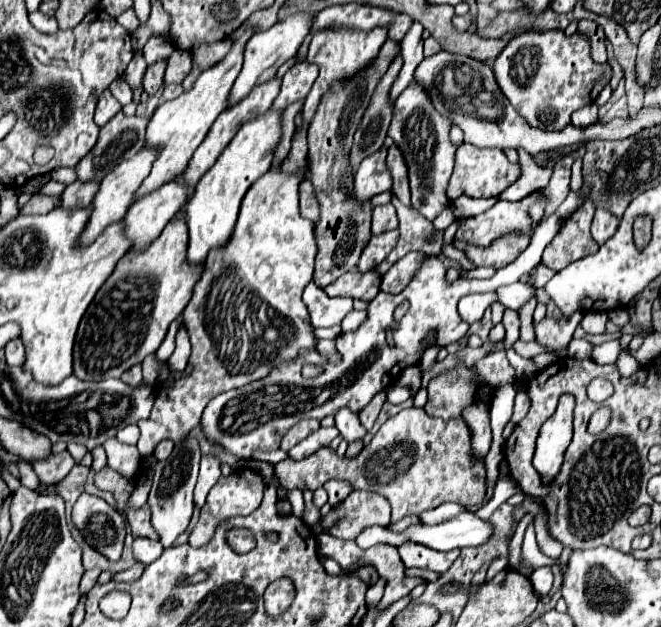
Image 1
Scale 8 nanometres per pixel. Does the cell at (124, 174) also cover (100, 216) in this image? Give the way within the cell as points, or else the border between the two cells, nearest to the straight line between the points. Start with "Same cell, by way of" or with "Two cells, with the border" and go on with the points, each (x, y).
Same cell, by way of (117, 197)

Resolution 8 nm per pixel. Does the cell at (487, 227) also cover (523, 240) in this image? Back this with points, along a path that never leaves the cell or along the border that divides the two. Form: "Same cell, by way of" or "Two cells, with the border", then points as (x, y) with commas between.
Two cells, with the border (454, 240), (459, 240), (478, 248), (485, 248), (491, 245), (493, 241), (499, 239), (499, 237), (504, 237), (509, 233), (527, 234), (530, 232)

